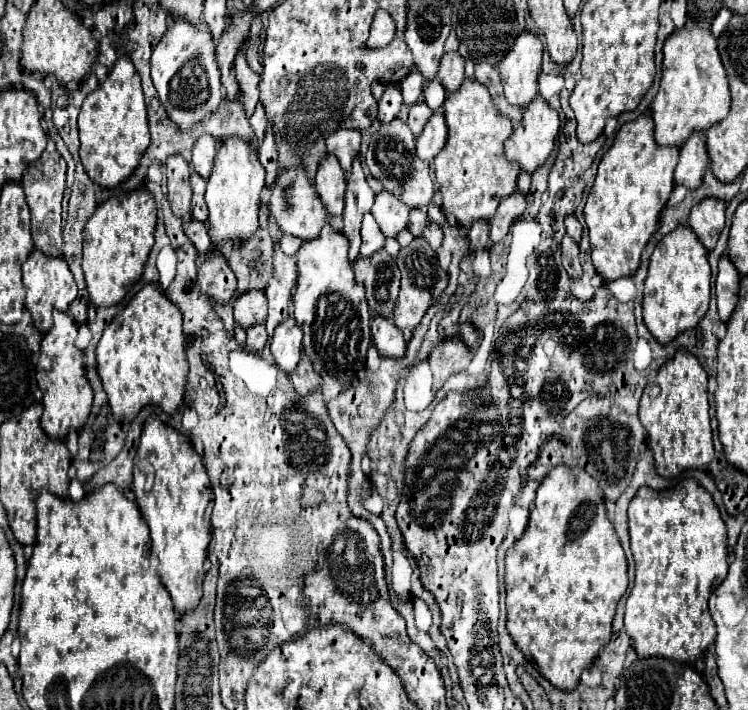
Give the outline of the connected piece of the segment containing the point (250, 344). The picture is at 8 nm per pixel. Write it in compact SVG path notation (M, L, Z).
M264 324L250 326L248 338L246 338L246 348L248 350L262 350L266 340L268 340L268 334L266 334L266 326Z

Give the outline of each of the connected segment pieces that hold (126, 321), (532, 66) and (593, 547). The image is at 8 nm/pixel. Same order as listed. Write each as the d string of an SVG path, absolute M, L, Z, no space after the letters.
M146 284L118 318L106 326L98 342L96 360L112 414L118 422L134 420L148 404L160 406L166 414L174 414L184 400L188 380L180 310L160 288Z
M520 32L512 48L498 64L504 94L510 104L526 106L538 94L538 72L542 62L542 42L534 32Z
M556 466L550 470L550 474L544 478L544 482L538 488L536 500L534 500L534 512L530 510L530 522L526 526L524 536L508 548L506 552L506 572L504 572L504 584L506 584L506 630L512 636L514 644L522 650L524 658L528 662L534 662L534 666L538 666L538 672L552 682L552 686L556 686L558 690L574 690L580 682L580 674L594 662L594 658L600 654L600 650L608 644L610 634L612 634L612 620L616 614L616 606L622 598L622 594L628 588L628 572L626 572L626 556L624 550L620 546L620 540L614 532L612 522L606 516L606 508L604 508L604 500L598 488L598 482L584 472L582 468L568 468L568 466Z

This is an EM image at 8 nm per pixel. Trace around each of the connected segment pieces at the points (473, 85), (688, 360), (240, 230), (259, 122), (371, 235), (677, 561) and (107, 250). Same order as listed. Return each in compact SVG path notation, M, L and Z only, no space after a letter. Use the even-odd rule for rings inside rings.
M464 78L456 92L444 100L444 116L448 124L448 140L434 158L434 174L442 192L444 214L452 214L464 228L478 218L490 220L500 200L516 190L520 166L504 156L504 140L510 136L512 122L502 116L488 88L476 78Z
M676 352L676 356L650 378L640 400L640 422L648 432L648 448L654 454L660 476L676 478L682 470L700 470L712 462L714 446L708 410L706 370L690 352Z
M228 136L214 160L212 174L208 178L208 188L206 188L206 204L210 208L210 238L214 244L214 252L218 252L218 244L224 238L230 240L244 240L254 230L258 230L258 202L260 202L260 192L264 188L264 166L258 160L256 148L252 148L250 142L238 138L238 136Z
M258 102L256 106L256 112L250 116L250 124L254 128L254 134L258 140L264 138L264 132L266 132L266 126L268 126L268 120L266 120L266 114L264 114L264 106L262 102Z
M368 212L362 220L362 246L360 246L360 254L362 256L370 256L378 250L384 248L384 234L380 232L378 224L374 222L372 214Z
M684 480L674 490L664 492L642 486L630 502L628 522L636 580L626 600L624 626L632 638L632 646L640 658L666 658L678 664L692 664L716 640L716 624L708 612L708 598L728 574L726 524L712 496L696 480Z
M138 188L126 196L112 196L98 206L94 218L86 224L86 246L82 260L88 298L94 306L110 308L120 304L126 292L140 280L154 244L154 226L156 204L146 188Z

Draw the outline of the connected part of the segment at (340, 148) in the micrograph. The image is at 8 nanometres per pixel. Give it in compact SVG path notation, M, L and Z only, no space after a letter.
M338 128L330 134L326 134L326 148L330 154L336 154L336 158L344 166L342 170L350 172L350 162L352 162L354 154L360 152L360 132L348 130L348 128Z

